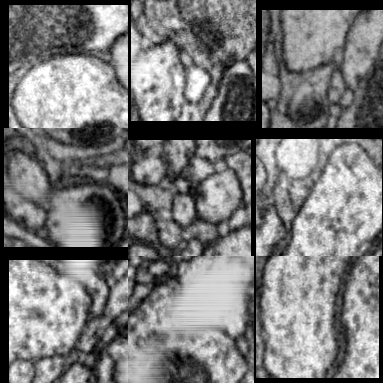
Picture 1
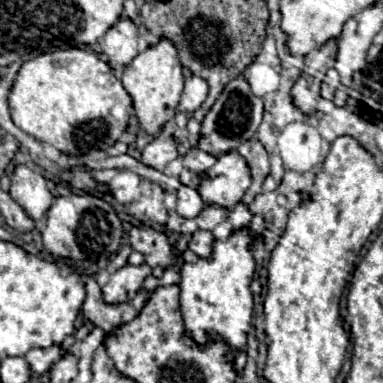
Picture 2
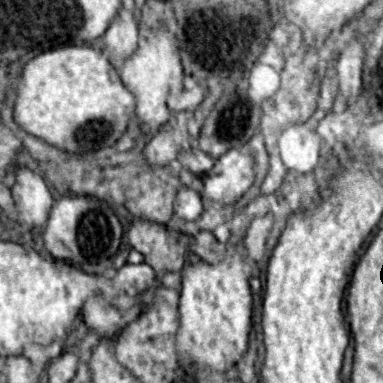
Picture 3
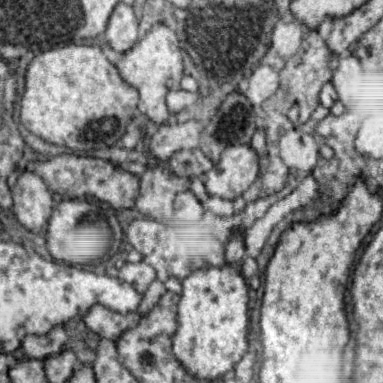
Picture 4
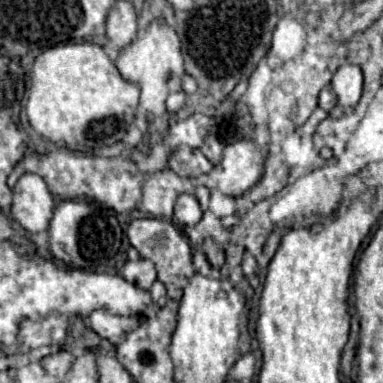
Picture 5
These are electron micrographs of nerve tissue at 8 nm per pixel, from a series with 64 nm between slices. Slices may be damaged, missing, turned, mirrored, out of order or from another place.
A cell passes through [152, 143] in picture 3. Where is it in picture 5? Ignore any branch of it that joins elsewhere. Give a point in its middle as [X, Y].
[193, 131]

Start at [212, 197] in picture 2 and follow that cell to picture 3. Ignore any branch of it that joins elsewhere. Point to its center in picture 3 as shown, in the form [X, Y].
[233, 177]

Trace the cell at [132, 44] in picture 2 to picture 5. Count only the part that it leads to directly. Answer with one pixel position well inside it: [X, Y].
[121, 20]

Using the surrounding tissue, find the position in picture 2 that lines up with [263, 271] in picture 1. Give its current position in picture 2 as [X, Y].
[268, 276]

